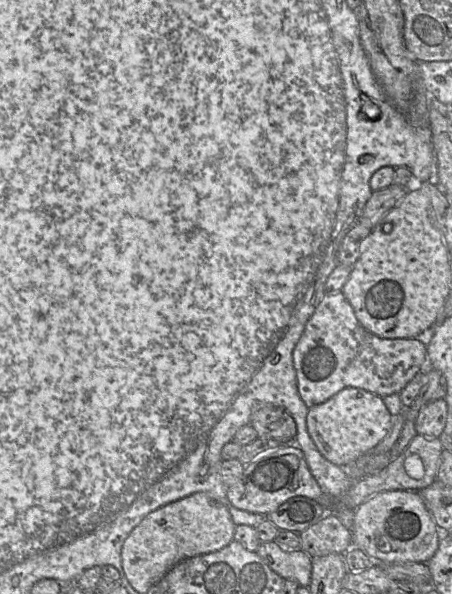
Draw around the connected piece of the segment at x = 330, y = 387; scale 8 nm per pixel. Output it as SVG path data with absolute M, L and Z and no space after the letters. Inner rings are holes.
M342 291L325 292L294 348L298 393L312 407L325 402L345 387L356 387L385 397L400 393L428 362L424 338L379 337L366 330Z

